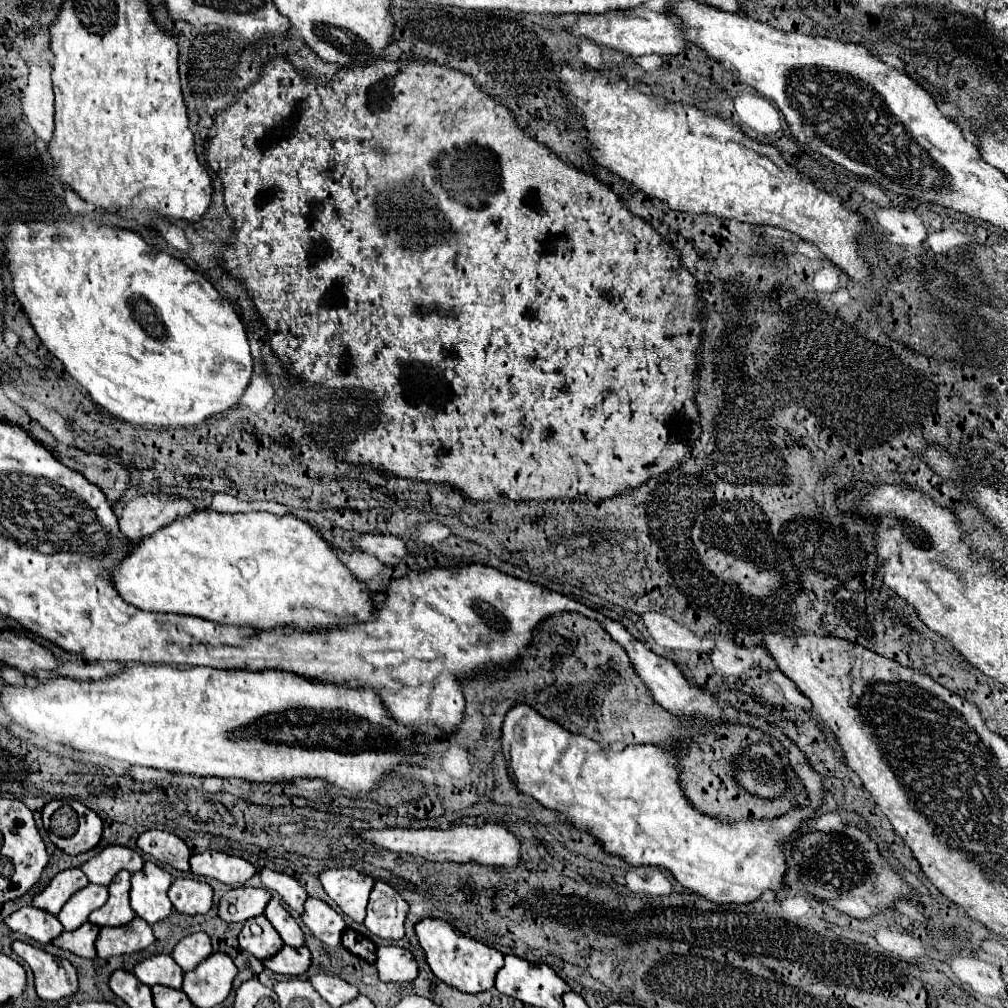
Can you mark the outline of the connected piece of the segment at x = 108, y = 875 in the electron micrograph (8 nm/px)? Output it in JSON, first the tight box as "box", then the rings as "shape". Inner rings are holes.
{"box":[81,845,143,885],"shape":[[[109,845],[101,853],[91,857],[85,865],[81,865],[81,871],[87,875],[89,883],[109,885],[119,871],[125,869],[129,873],[137,873],[141,871],[141,867],[143,867],[143,857],[139,853],[135,853],[129,847]]]}

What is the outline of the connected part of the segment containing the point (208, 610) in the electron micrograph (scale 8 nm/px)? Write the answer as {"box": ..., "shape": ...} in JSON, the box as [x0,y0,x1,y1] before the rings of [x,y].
{"box":[111,509,373,629],"shape":[[[197,509],[185,519],[175,519],[169,527],[133,543],[129,553],[113,567],[111,583],[125,603],[143,611],[195,615],[215,623],[259,629],[273,629],[277,625],[329,629],[367,621],[373,613],[371,595],[361,591],[353,573],[339,561],[319,533],[293,515],[277,517],[259,511],[217,513]]]}

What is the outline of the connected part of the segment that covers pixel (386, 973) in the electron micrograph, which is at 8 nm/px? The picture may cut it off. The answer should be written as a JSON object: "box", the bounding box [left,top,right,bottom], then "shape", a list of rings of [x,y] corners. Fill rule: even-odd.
{"box":[377,945,419,983],"shape":[[[387,945],[377,949],[377,961],[381,981],[397,981],[397,983],[407,983],[413,981],[419,973],[415,957],[401,947]]]}

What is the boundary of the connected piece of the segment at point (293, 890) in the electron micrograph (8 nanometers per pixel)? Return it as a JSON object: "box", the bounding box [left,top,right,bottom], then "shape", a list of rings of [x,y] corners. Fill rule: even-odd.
{"box":[261,869,307,915],"shape":[[[261,869],[261,881],[265,885],[265,889],[275,891],[281,895],[281,899],[299,915],[303,913],[303,903],[307,899],[305,889],[299,885],[297,879],[293,879],[287,873],[277,873],[271,869]]]}

